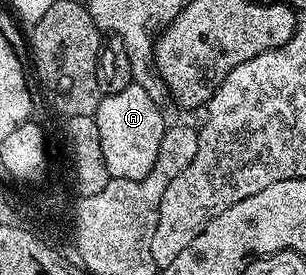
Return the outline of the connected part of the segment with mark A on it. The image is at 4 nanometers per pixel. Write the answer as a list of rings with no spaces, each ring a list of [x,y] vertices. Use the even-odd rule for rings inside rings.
[[[136,85],[123,89],[123,93],[102,95],[95,118],[110,179],[142,179],[151,173],[167,126],[165,114],[161,106],[151,101],[147,92]]]

